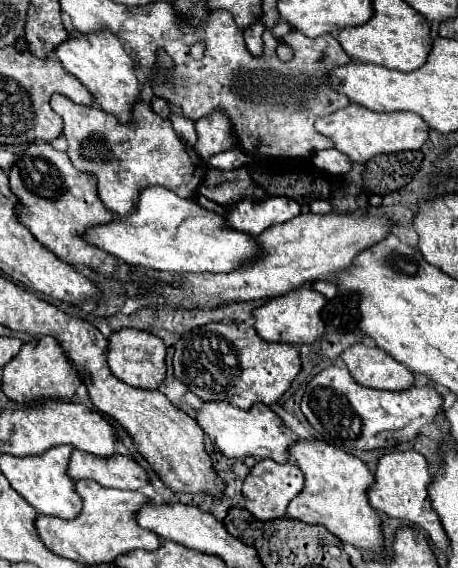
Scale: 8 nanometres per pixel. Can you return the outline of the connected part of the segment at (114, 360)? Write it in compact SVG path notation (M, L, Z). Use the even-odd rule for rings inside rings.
M123 328L110 335L110 351L108 351L108 367L110 371L122 379L124 383L140 389L156 389L166 375L166 347L160 337L148 331Z

